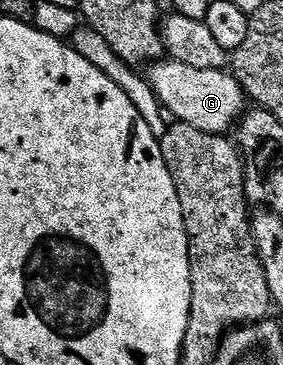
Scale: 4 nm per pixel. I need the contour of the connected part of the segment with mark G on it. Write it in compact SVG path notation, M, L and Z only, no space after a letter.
M159 61L152 67L155 68L146 72L145 78L159 99L160 107L172 120L214 135L230 132L239 123L245 111L245 92L230 70L193 69L193 65L174 61Z

